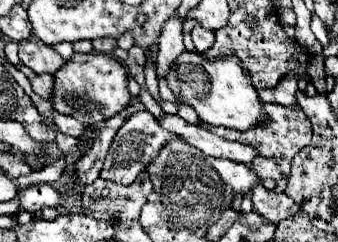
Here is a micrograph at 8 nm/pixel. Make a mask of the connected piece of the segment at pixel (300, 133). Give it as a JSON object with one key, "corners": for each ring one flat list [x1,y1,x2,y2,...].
{"corners":[[268,103,268,105,264,105,264,109,266,109,270,121,264,123,264,125,260,125,260,127,252,127,252,129,248,129,246,133,228,131,226,127,210,127,210,131,216,133,216,135,222,135,224,139,232,139,232,141,240,141,240,143,254,145,254,147,260,151,260,155,264,155,264,157,274,157,276,163,278,163,278,167,282,169,284,177,288,177,292,157,300,151,300,147,306,147,306,145,310,143,310,139,312,139,310,121,308,121,308,117,304,115,304,111,302,111,300,107,288,109,288,107,280,107,280,105]]}

